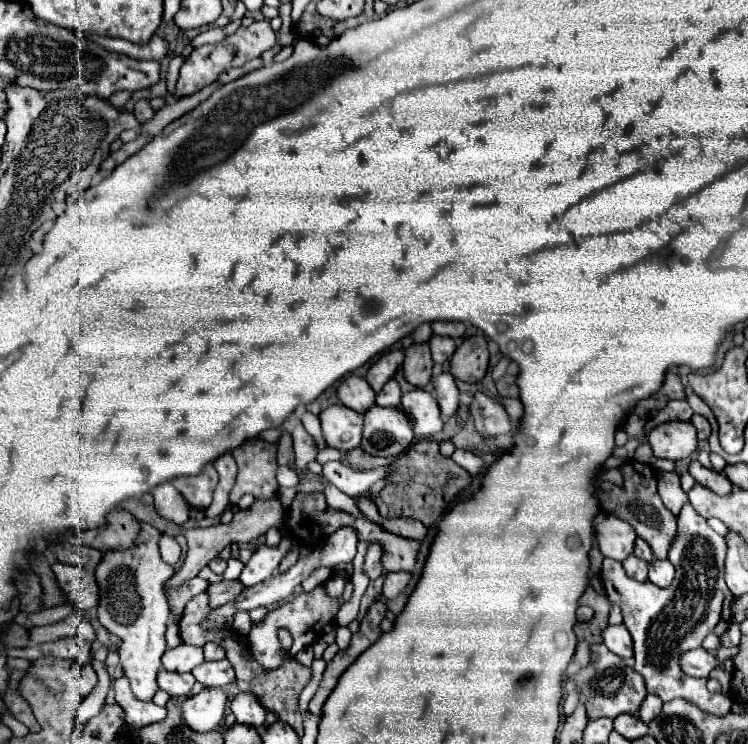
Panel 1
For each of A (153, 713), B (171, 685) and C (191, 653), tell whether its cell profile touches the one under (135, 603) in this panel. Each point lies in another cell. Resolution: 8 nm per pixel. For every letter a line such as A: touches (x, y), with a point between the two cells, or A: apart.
A: touches (132, 692)
B: touches (156, 678)
C: touches (161, 657)

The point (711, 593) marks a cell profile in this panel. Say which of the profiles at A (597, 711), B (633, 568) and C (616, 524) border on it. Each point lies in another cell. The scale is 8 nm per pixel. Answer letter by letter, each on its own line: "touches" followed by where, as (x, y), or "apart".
A: touches (642, 677)
B: touches (630, 576)
C: touches (613, 558)

